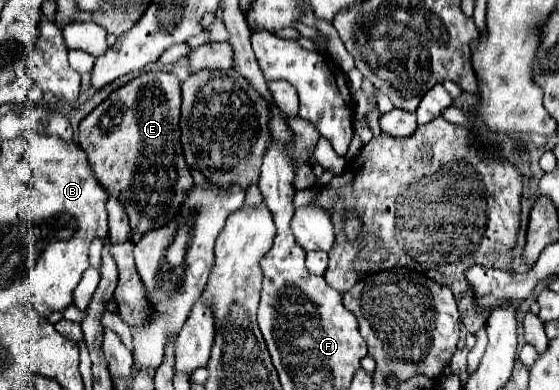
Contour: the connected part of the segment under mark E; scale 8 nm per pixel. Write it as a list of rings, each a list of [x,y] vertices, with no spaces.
[[[152,71],[144,73],[120,89],[112,91],[86,119],[80,123],[78,145],[88,155],[90,169],[94,171],[100,185],[114,197],[118,197],[130,217],[130,227],[134,231],[146,233],[150,229],[162,227],[172,219],[178,207],[184,203],[186,189],[194,183],[186,159],[182,157],[180,143],[180,81],[172,73]]]

